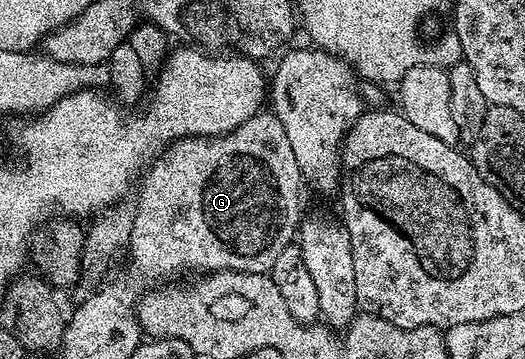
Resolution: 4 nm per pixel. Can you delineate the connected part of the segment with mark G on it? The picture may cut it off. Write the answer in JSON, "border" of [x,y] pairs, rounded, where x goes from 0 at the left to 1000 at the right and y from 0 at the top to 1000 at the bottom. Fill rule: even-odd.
{"border":[[[490,312],[474,331],[467,331],[459,354],[451,354],[440,370],[423,370],[417,382],[366,382],[322,404],[286,451],[284,468],[270,485],[270,504],[272,518],[265,526],[265,552],[257,560],[257,582],[253,579],[251,655],[246,680],[250,749],[265,783],[310,788],[316,786],[310,783],[316,772],[341,772],[349,758],[371,760],[364,766],[400,766],[429,755],[509,760],[520,744],[520,733],[528,733],[528,710],[535,710],[535,699],[543,699],[543,688],[564,669],[573,618],[573,591],[570,593],[573,496],[566,440],[558,435],[558,409],[550,409],[550,376],[543,376],[543,354],[535,354],[535,331],[528,331],[522,312]]]}

